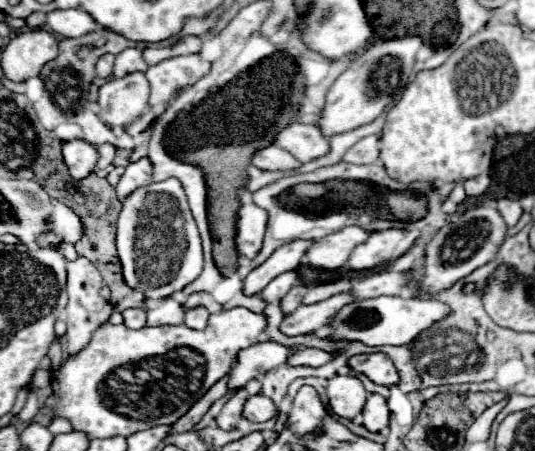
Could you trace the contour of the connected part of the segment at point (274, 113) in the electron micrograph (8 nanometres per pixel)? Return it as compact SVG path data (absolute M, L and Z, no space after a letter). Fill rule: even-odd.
M274 53L272 57L254 65L252 69L240 73L226 87L208 93L190 111L178 111L174 121L170 121L166 127L166 133L164 133L166 153L182 163L196 165L204 171L206 189L208 189L208 223L210 223L210 233L214 239L212 253L214 253L214 263L224 277L230 277L238 267L238 255L236 255L236 245L234 245L236 207L240 207L238 191L246 185L246 167L248 167L252 155L260 147L268 147L272 143L276 131L280 131L280 127L286 127L292 121L290 93L292 93L292 81L296 81L296 77L298 77L296 65L294 65L292 57L286 53Z

